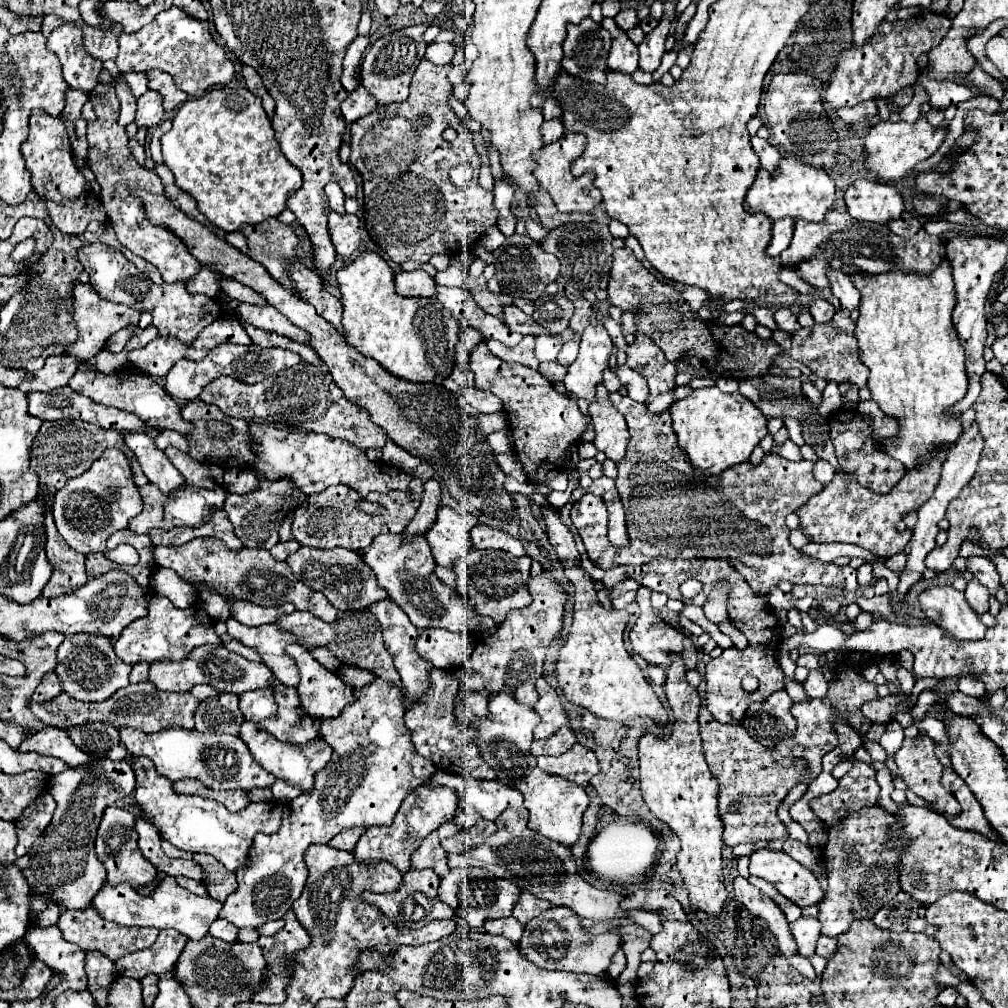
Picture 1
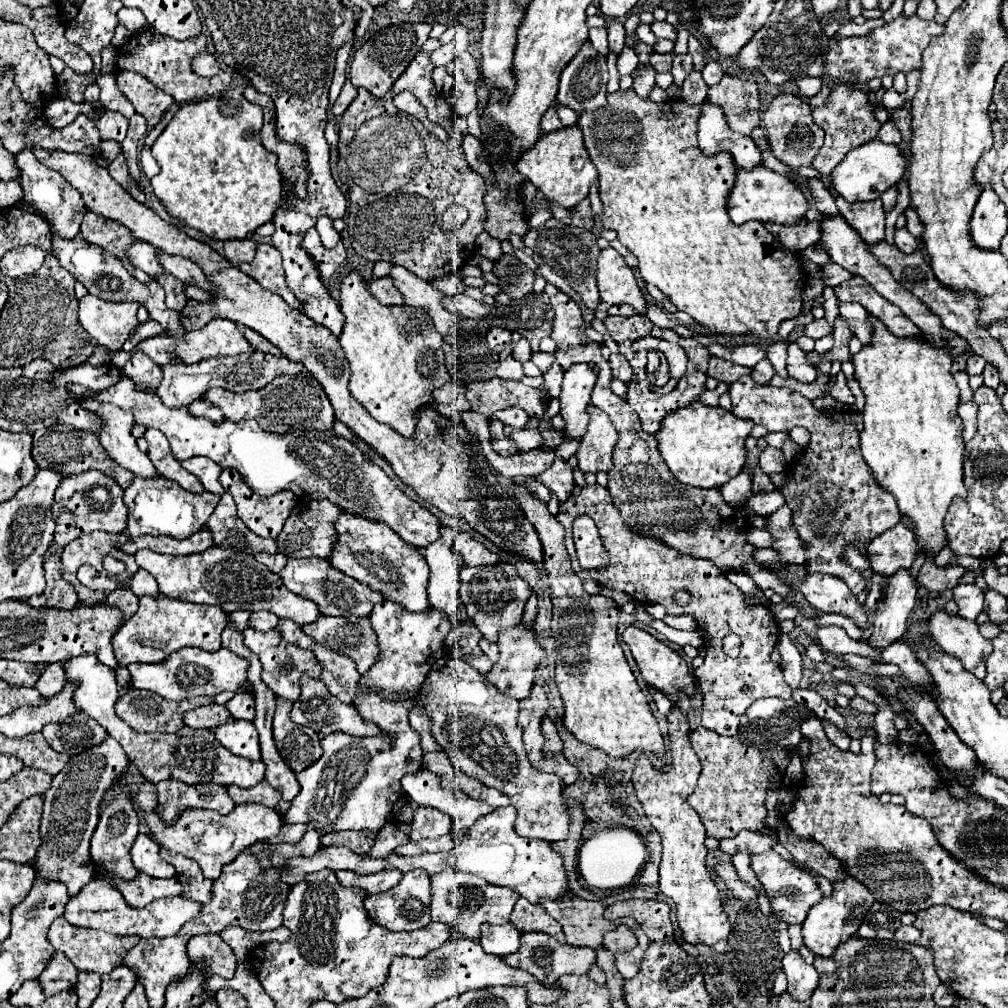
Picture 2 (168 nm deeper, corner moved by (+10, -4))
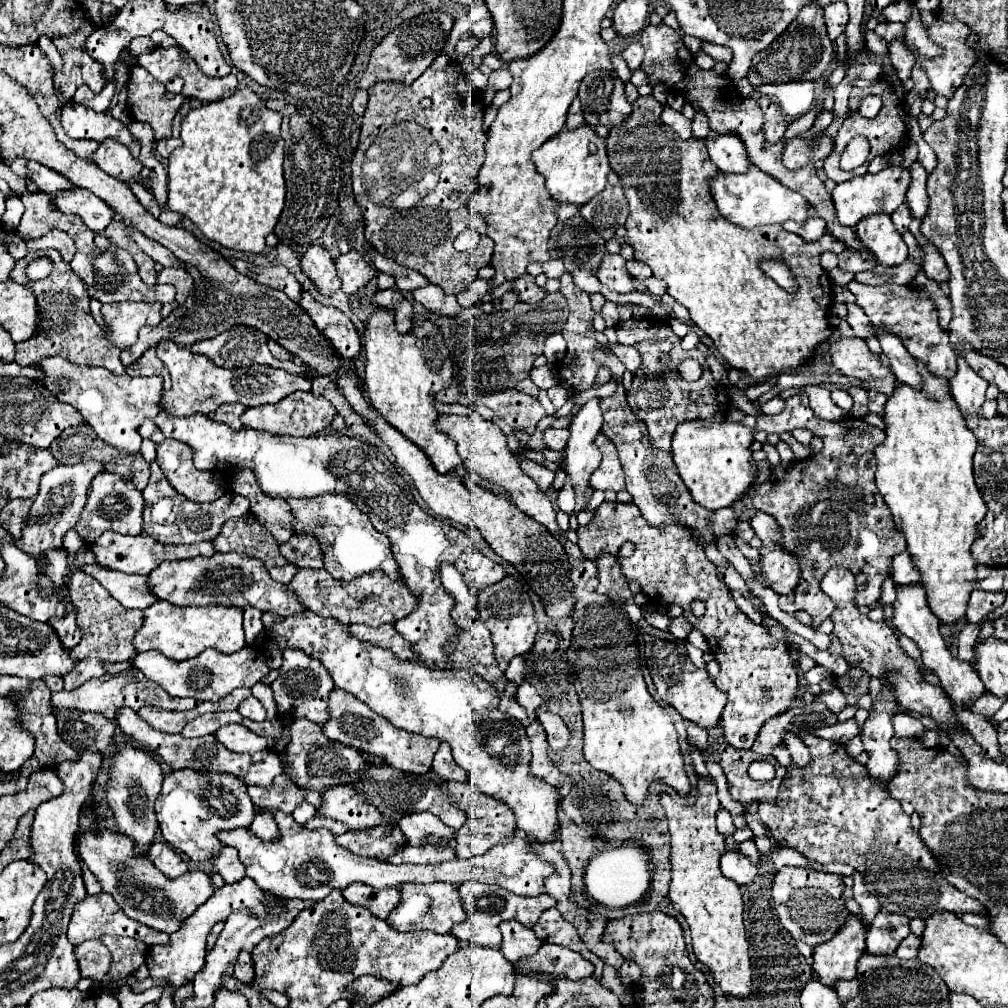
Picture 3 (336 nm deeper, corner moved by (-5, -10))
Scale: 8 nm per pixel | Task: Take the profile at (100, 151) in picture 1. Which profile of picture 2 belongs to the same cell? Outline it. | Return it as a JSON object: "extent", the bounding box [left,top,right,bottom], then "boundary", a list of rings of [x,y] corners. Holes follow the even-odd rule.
{"extent":[129,240,165,278],"boundary":[[[135,240],[135,244],[129,248],[129,260],[133,266],[141,268],[143,272],[147,272],[151,278],[161,276],[165,270],[161,268],[161,264],[157,262],[157,252],[151,244]]]}

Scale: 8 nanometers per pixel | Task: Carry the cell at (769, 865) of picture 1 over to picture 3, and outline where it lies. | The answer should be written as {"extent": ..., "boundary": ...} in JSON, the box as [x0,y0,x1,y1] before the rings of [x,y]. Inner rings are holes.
{"extent":[772,868,850,946],"boundary":[[[780,868],[772,882],[772,896],[780,922],[796,940],[802,940],[808,946],[826,942],[836,932],[836,926],[842,926],[850,916],[842,900],[842,888],[844,884],[838,874],[824,874],[812,868]]]}

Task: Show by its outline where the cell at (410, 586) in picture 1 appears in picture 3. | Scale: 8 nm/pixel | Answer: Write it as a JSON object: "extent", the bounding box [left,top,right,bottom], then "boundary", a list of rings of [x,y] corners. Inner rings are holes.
{"extent":[288,494,404,582],"boundary":[[[324,494],[316,498],[290,498],[288,504],[296,514],[296,530],[294,532],[314,532],[324,546],[324,570],[332,578],[352,580],[370,572],[384,572],[396,582],[404,582],[400,576],[398,564],[392,556],[390,542],[384,534],[380,534],[370,522],[368,516],[354,508],[354,502],[344,498],[344,494]]]}

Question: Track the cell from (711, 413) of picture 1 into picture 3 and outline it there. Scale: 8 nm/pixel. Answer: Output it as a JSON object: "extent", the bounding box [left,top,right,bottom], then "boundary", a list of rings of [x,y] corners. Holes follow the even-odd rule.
{"extent":[670,420,758,510],"boundary":[[[692,420],[676,428],[670,452],[692,498],[708,510],[720,510],[742,498],[756,480],[758,468],[750,450],[752,442],[754,430],[740,422]]]}

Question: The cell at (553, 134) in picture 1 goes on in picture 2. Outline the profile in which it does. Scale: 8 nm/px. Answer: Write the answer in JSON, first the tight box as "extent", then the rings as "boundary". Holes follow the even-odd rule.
{"extent":[541,104,563,132],"boundary":[[[555,104],[545,112],[541,126],[543,126],[543,132],[555,132],[555,130],[559,130],[563,126],[559,116],[557,116],[557,106]]]}

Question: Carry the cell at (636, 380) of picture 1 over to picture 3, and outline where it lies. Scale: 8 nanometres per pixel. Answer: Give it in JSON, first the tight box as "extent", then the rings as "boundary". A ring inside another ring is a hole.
{"extent":[608,344,640,372],"boundary":[[[608,344],[612,348],[612,352],[624,362],[624,366],[630,370],[630,372],[636,372],[640,368],[640,354],[636,348],[632,346],[622,346],[622,344]]]}

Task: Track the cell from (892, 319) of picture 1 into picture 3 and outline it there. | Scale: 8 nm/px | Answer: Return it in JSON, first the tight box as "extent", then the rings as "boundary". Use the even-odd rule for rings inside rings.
{"extent":[874,360,986,624],"boundary":[[[916,360],[918,374],[922,376],[922,388],[912,388],[894,382],[894,392],[888,396],[884,406],[884,422],[886,422],[886,440],[874,450],[878,468],[876,468],[876,486],[888,504],[896,526],[904,532],[908,550],[922,572],[922,582],[926,586],[928,606],[940,618],[940,622],[952,624],[964,618],[966,604],[970,598],[972,582],[976,580],[976,560],[970,554],[972,542],[978,538],[976,524],[986,516],[986,504],[982,494],[976,488],[974,472],[972,472],[972,456],[976,452],[976,436],[966,426],[964,416],[956,402],[952,402],[950,380],[938,378],[928,370],[928,366]]]}

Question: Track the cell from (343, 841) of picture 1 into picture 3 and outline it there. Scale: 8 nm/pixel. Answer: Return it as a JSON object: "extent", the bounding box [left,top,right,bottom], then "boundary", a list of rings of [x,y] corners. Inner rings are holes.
{"extent":[336,824,406,862],"boundary":[[[388,824],[388,826],[374,826],[372,830],[364,830],[364,834],[352,834],[352,832],[340,834],[336,836],[336,844],[348,848],[358,856],[368,856],[386,862],[390,856],[402,850],[406,842],[404,842],[404,834],[400,834],[400,828],[396,824]]]}

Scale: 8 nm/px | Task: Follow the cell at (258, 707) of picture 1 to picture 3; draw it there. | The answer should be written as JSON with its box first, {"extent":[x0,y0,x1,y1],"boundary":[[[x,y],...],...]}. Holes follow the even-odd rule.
{"extent":[238,698,266,722],"boundary":[[[246,698],[240,706],[238,706],[238,712],[244,716],[244,718],[250,718],[250,720],[256,720],[256,722],[262,722],[266,718],[266,710],[264,706],[254,698]]]}

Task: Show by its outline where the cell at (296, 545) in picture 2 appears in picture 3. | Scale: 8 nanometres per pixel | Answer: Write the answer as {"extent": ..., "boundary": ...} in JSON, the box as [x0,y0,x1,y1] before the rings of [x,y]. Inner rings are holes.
{"extent":[280,534,324,568],"boundary":[[[294,534],[290,542],[284,542],[284,546],[280,546],[280,552],[290,564],[296,564],[298,568],[324,566],[324,552],[314,534]]]}

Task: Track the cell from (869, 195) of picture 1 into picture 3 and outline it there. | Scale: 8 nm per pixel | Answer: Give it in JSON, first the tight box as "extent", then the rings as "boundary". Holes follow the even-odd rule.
{"extent":[856,214,908,266],"boundary":[[[890,214],[862,218],[856,224],[856,234],[882,266],[902,264],[908,256],[908,248],[900,232],[896,230]]]}

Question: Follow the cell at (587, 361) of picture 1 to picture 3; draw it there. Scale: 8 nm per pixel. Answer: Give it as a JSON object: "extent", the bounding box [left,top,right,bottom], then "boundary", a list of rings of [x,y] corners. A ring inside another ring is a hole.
{"extent":[564,398,602,492],"boundary":[[[600,398],[588,400],[570,424],[570,438],[566,446],[564,468],[574,480],[578,492],[588,488],[588,478],[596,466],[600,466],[600,450],[596,446],[596,434],[602,428]]]}

